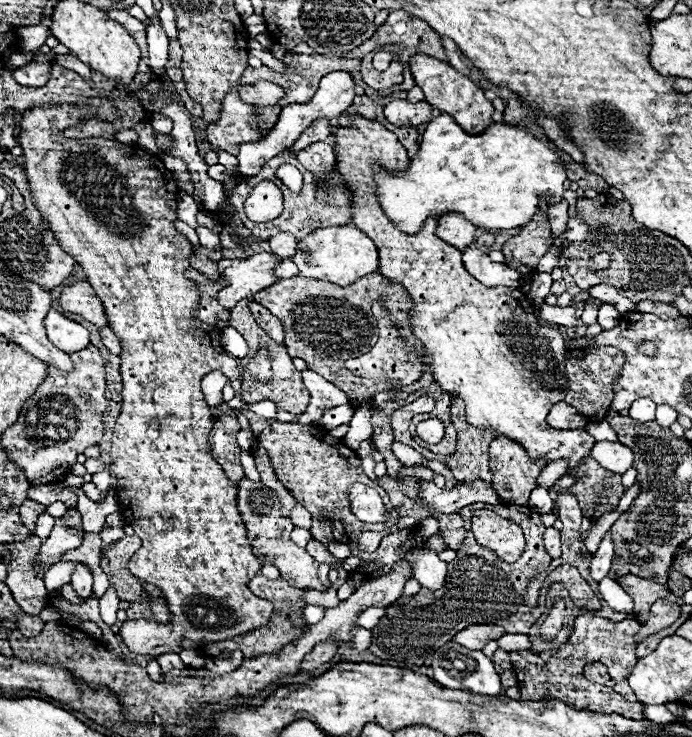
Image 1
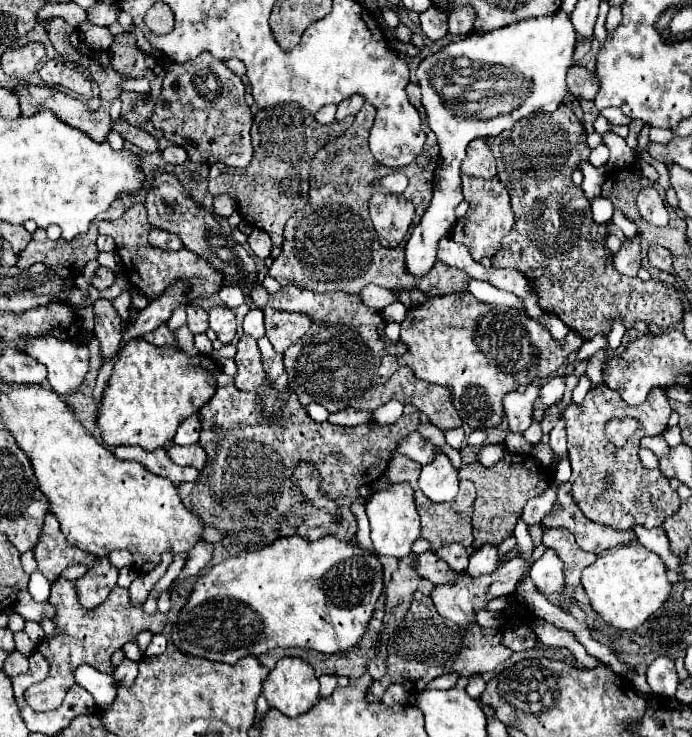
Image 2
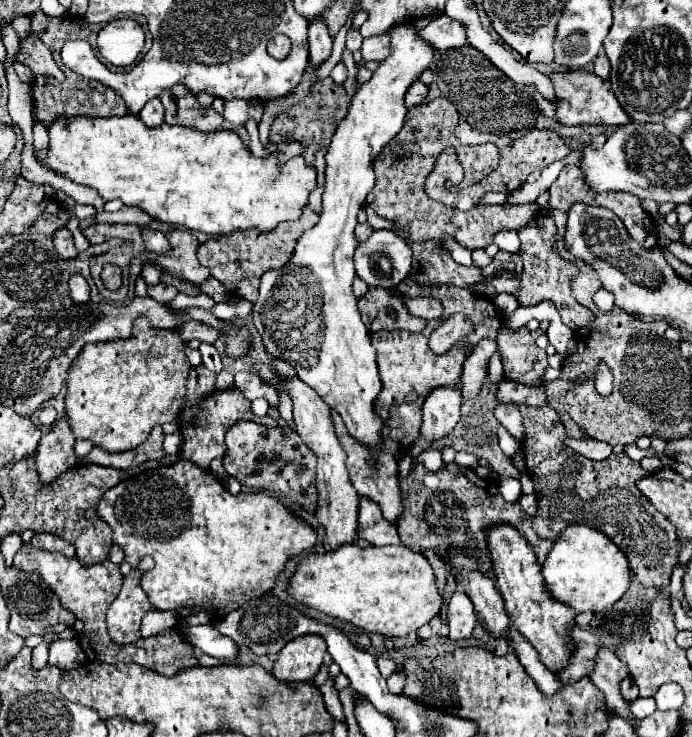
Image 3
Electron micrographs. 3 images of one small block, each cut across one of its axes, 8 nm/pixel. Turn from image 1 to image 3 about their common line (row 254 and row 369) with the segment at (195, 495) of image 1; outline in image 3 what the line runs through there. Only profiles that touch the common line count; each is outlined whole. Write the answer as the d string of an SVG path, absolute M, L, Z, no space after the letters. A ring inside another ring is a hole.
M138 320L138 326L134 326L134 338L130 338L130 342L98 342L94 346L86 346L86 350L82 350L82 354L74 360L74 370L70 370L68 378L66 414L74 436L92 440L96 446L110 452L124 452L140 446L154 424L176 420L180 404L186 396L188 372L190 362L184 354L184 342L175 330L154 330L148 328L144 320Z

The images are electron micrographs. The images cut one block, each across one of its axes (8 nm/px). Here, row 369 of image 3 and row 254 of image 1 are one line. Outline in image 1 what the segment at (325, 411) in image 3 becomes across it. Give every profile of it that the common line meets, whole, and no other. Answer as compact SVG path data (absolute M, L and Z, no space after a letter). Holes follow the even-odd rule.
M268 252L254 254L246 260L220 260L218 272L226 280L226 286L218 292L218 302L224 308L234 308L240 300L264 290L270 282L276 282L272 274L280 258Z

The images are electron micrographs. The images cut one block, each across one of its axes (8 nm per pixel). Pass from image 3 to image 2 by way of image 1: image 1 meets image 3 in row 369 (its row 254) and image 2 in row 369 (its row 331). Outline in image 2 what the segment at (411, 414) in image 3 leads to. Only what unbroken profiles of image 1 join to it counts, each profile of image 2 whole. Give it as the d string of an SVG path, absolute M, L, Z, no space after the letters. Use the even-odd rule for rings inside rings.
M464 292L430 298L416 308L408 308L400 342L404 342L408 350L400 358L384 358L378 370L380 384L398 368L408 366L420 380L446 386L458 414L468 426L492 428L498 426L504 416L502 396L506 392L540 378L540 366L542 378L554 374L568 354L576 352L584 340L570 330L564 346L558 346L558 342L550 338L550 332L530 316L508 306L478 302L470 292Z

